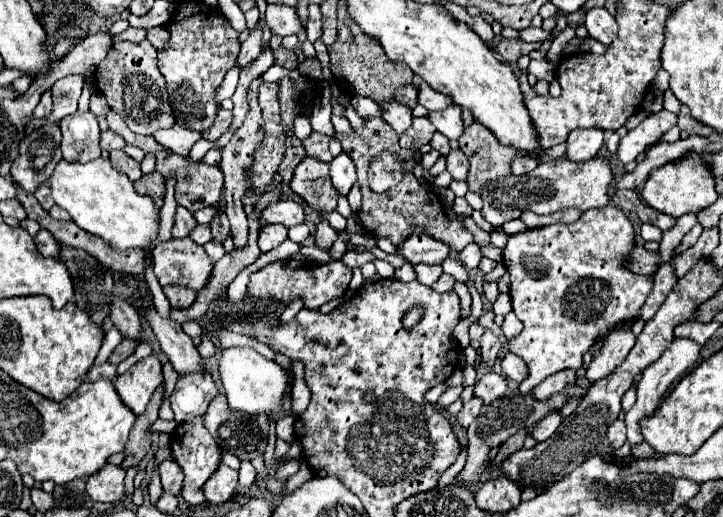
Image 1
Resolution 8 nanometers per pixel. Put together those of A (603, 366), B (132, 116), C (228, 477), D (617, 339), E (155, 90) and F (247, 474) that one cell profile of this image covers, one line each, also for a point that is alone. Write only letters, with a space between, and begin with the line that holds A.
A D
B E
C
F

